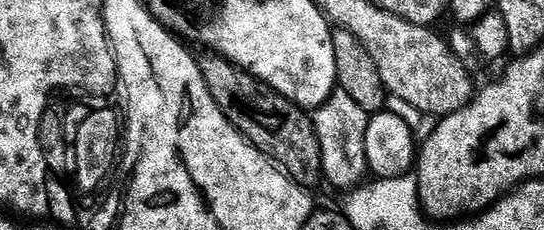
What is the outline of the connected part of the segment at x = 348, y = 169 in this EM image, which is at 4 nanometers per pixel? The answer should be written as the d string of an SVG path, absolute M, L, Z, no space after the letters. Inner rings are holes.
M334 90L314 115L314 126L320 142L322 177L335 188L354 189L364 174L368 173L365 156L366 132L370 115L348 91Z

